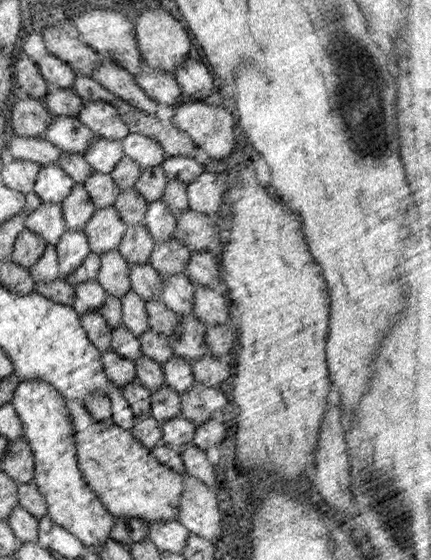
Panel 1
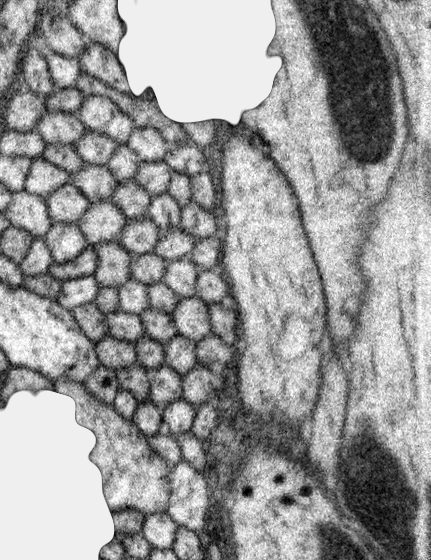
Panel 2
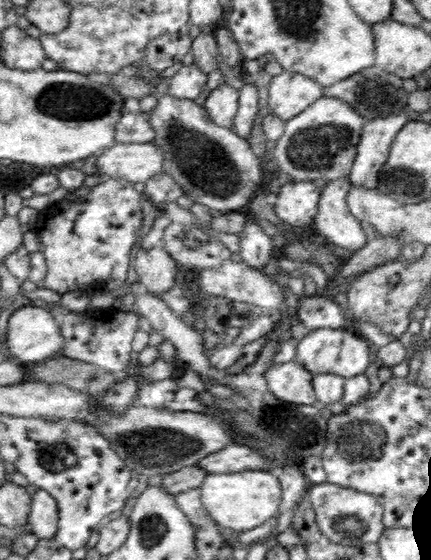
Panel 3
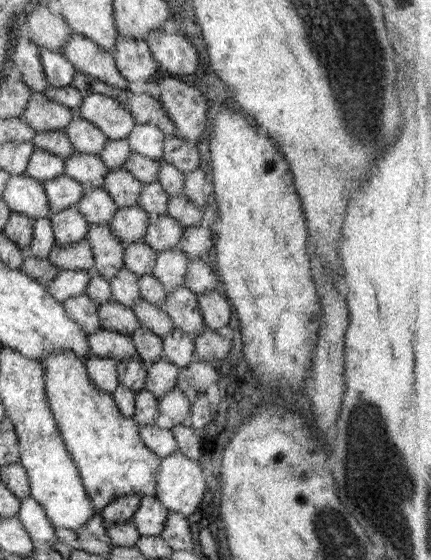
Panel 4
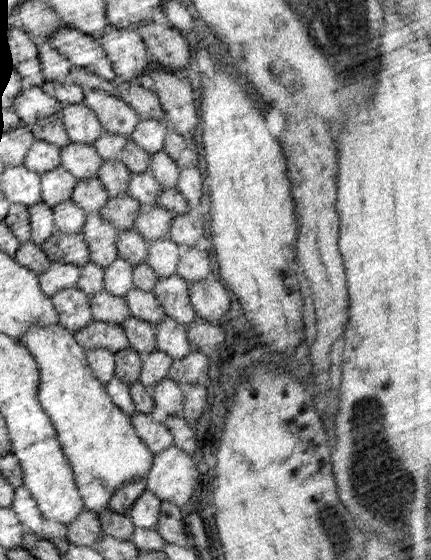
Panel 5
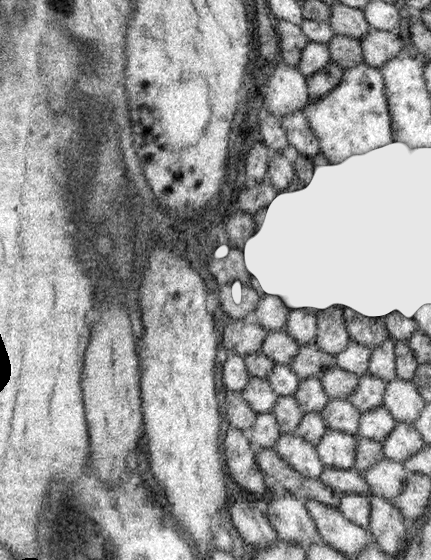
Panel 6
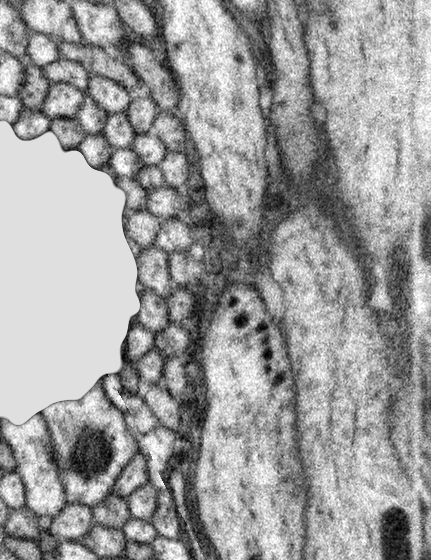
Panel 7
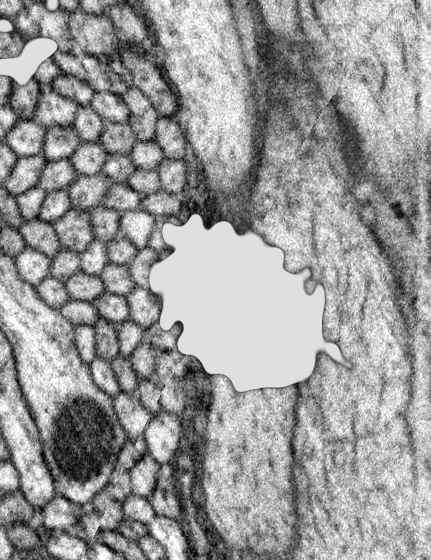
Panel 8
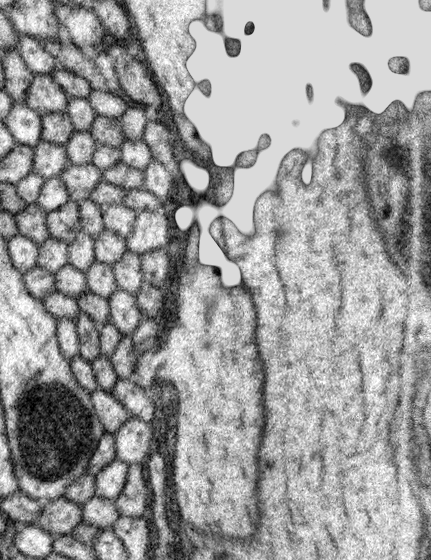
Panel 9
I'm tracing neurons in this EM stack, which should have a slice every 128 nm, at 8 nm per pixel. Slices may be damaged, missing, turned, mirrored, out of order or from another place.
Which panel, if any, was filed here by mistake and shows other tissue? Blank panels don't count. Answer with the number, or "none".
3

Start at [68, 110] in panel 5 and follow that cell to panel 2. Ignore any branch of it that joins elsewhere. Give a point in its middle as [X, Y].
[96, 150]

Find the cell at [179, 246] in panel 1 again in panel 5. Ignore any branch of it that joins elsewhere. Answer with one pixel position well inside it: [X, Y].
[153, 222]

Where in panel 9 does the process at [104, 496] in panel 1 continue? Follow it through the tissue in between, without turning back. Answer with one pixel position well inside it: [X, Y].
[53, 432]

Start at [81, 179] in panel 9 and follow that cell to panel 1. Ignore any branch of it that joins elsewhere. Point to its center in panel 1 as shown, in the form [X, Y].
[137, 245]

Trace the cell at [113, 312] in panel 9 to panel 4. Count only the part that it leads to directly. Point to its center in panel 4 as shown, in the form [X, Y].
[179, 349]

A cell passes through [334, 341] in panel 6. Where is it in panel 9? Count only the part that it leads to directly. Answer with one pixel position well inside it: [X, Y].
[64, 224]

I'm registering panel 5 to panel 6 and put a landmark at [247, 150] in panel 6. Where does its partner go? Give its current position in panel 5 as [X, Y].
[197, 405]

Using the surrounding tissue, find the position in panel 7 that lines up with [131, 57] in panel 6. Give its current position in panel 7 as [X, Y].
[317, 477]

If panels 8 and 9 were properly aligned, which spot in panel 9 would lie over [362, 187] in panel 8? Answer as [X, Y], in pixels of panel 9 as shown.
[355, 206]

